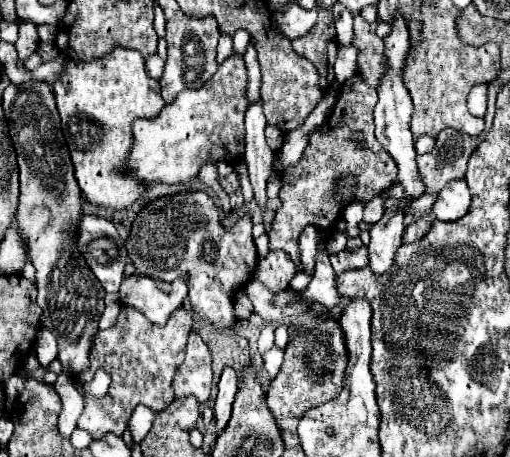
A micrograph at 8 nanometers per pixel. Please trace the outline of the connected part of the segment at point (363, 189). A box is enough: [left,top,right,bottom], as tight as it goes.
[269,76,397,270]

